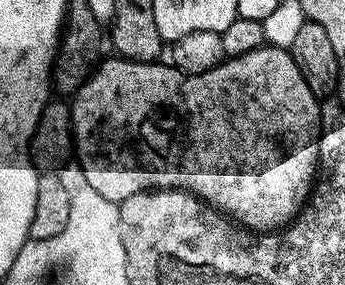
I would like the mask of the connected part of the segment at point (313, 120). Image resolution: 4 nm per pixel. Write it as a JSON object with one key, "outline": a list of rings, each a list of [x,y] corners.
{"outline":[[[263,45],[247,55],[235,55],[199,75],[185,75],[173,65],[162,61],[152,63],[135,63],[129,59],[113,57],[101,64],[91,75],[90,80],[73,96],[70,108],[70,126],[72,128],[72,147],[76,152],[77,166],[81,167],[88,185],[113,203],[123,203],[132,193],[153,191],[155,189],[181,189],[198,196],[204,203],[217,209],[233,222],[258,233],[274,233],[285,228],[306,206],[312,188],[319,174],[318,144],[320,142],[320,123],[318,127],[319,96],[308,89],[308,81],[300,73],[296,61],[289,50],[273,45]]]}

